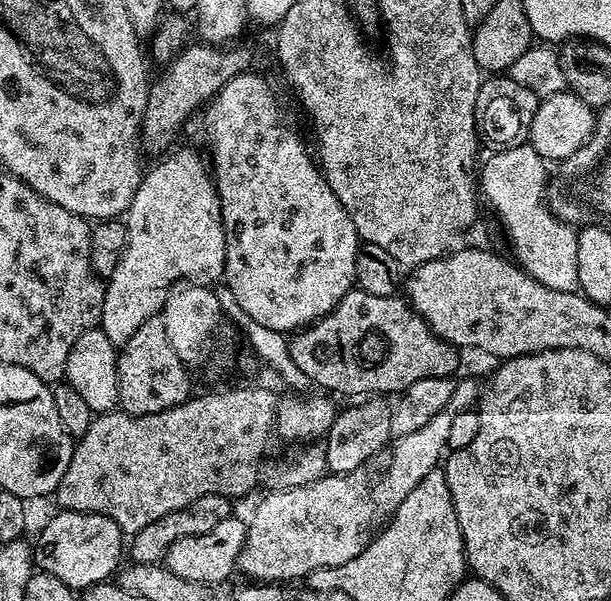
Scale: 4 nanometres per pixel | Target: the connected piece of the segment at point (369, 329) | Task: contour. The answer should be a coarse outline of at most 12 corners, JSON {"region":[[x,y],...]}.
{"region":[[350,289],[289,338],[314,387],[401,395],[459,350],[405,296]]}

